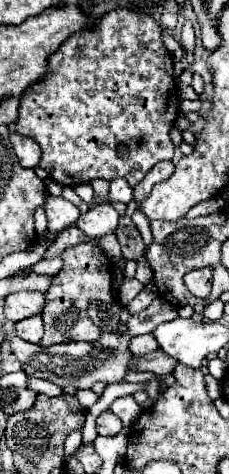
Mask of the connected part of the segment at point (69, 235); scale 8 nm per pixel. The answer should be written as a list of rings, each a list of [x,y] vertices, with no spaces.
[[[71,226],[71,228],[67,228],[53,244],[51,244],[51,248],[47,250],[47,254],[45,254],[45,258],[47,260],[51,260],[51,258],[55,258],[55,256],[59,256],[63,250],[67,250],[67,248],[71,248],[71,246],[75,246],[75,244],[79,244],[79,242],[85,242],[85,240],[89,240],[89,236],[85,236],[85,234],[81,234],[81,230],[79,228],[75,228],[75,226]]]

